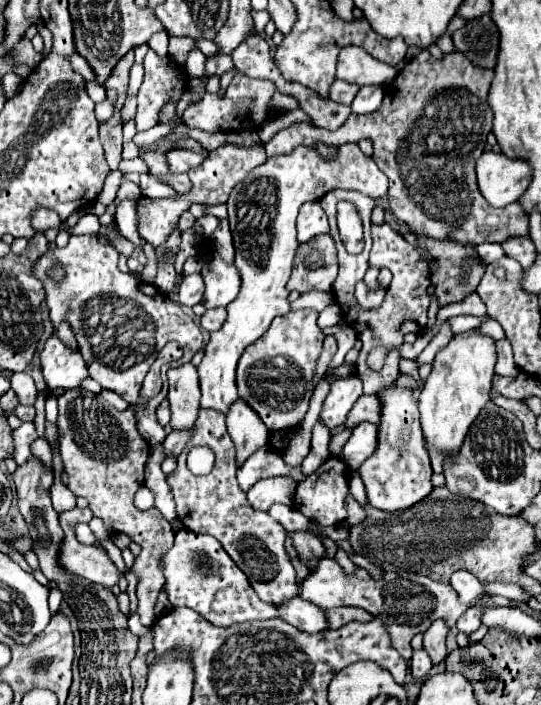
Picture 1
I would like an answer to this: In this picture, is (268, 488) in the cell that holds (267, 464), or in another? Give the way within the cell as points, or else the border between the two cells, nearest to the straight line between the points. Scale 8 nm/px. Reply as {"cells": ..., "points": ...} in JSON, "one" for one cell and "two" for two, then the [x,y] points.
{"cells":"two","points":[[246,492],[255,483],[268,478],[289,477],[289,479],[293,479],[298,484]]}

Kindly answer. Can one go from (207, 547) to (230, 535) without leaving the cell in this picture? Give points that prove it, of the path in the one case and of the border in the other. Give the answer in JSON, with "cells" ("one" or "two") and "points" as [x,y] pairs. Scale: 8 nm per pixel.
{"cells":"two","points":[[183,528],[193,533],[207,534],[215,537],[229,554],[229,557],[237,564],[237,567],[245,573],[254,592],[265,603],[271,604]]}

